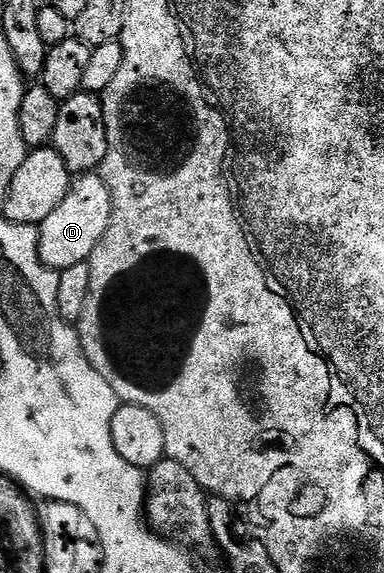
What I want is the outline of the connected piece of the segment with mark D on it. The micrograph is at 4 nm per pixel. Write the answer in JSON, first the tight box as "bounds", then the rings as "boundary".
{"bounds":[37,174,111,273],"boundary":[[[79,174],[71,181],[69,194],[61,198],[61,206],[37,225],[39,229],[39,257],[47,268],[61,273],[69,266],[88,263],[97,250],[97,242],[109,230],[111,217],[111,195],[109,186],[105,186],[102,176],[98,174]]]}

